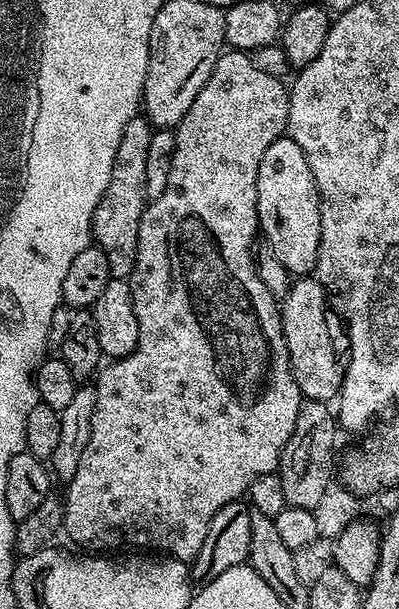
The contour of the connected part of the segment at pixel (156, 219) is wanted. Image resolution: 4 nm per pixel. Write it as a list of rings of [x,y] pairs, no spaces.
[[[226,49],[219,55],[204,89],[196,93],[196,101],[192,101],[188,113],[184,113],[184,117],[178,122],[174,131],[176,149],[172,153],[172,173],[168,173],[170,188],[160,193],[160,197],[149,200],[142,212],[136,265],[128,280],[136,309],[136,325],[140,325],[140,341],[128,357],[107,362],[97,372],[98,383],[93,384],[96,409],[92,413],[92,437],[88,437],[88,445],[80,457],[80,465],[76,465],[76,477],[72,477],[65,488],[62,525],[64,535],[75,543],[75,548],[85,549],[90,553],[110,553],[113,552],[110,551],[113,547],[138,547],[134,549],[161,553],[189,564],[200,553],[200,545],[204,545],[204,537],[208,537],[208,525],[215,513],[224,509],[224,505],[239,502],[249,492],[256,477],[277,472],[282,450],[284,445],[288,445],[296,429],[296,417],[304,400],[292,373],[288,345],[284,341],[279,300],[268,289],[264,289],[264,281],[260,281],[258,276],[254,238],[257,240],[260,235],[256,201],[260,161],[264,161],[264,152],[268,150],[268,145],[287,134],[289,112],[290,93],[287,84],[281,78],[264,73],[264,69],[257,67],[247,52]]]

